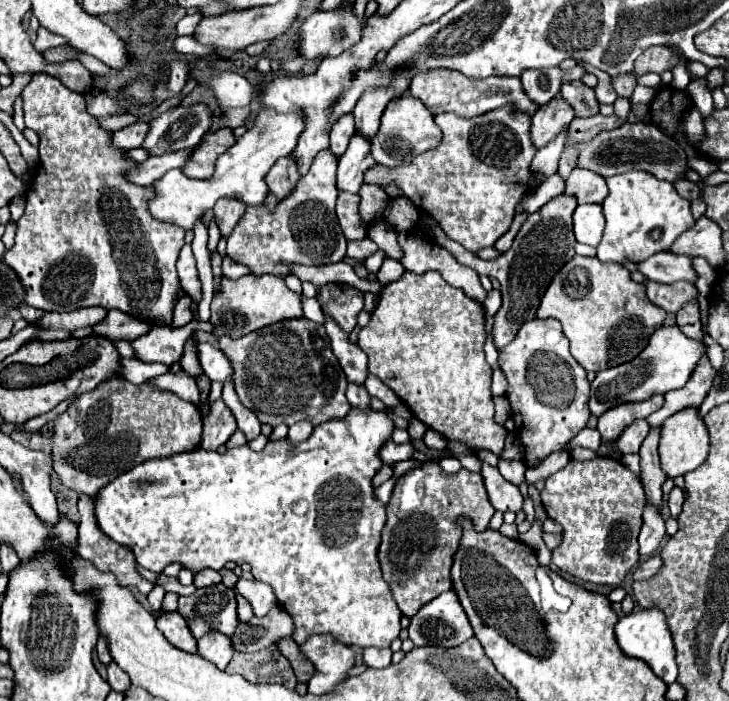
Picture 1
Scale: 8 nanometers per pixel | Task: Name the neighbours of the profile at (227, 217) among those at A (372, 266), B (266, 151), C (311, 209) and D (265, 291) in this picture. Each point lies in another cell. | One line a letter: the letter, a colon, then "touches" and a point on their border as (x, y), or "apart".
A: apart
B: touches (230, 197)
C: touches (238, 221)
D: apart

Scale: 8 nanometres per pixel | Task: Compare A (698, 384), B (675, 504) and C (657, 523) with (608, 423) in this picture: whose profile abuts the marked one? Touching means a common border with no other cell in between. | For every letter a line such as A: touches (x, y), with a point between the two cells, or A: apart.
A: touches (657, 408)
B: apart
C: apart

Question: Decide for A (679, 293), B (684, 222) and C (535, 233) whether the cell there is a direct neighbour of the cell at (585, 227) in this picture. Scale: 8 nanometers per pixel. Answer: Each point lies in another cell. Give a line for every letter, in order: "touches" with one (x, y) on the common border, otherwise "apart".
A: apart
B: touches (604, 227)
C: touches (572, 223)

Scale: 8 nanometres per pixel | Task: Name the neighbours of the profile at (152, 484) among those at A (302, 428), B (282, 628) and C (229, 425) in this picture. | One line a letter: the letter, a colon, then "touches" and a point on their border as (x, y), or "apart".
A: touches (301, 440)
B: touches (292, 618)
C: touches (207, 450)

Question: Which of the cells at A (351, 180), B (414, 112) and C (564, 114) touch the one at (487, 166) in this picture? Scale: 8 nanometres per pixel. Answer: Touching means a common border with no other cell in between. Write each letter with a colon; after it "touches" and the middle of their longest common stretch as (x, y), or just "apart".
A: touches (367, 170)
B: touches (419, 154)
C: touches (529, 135)

